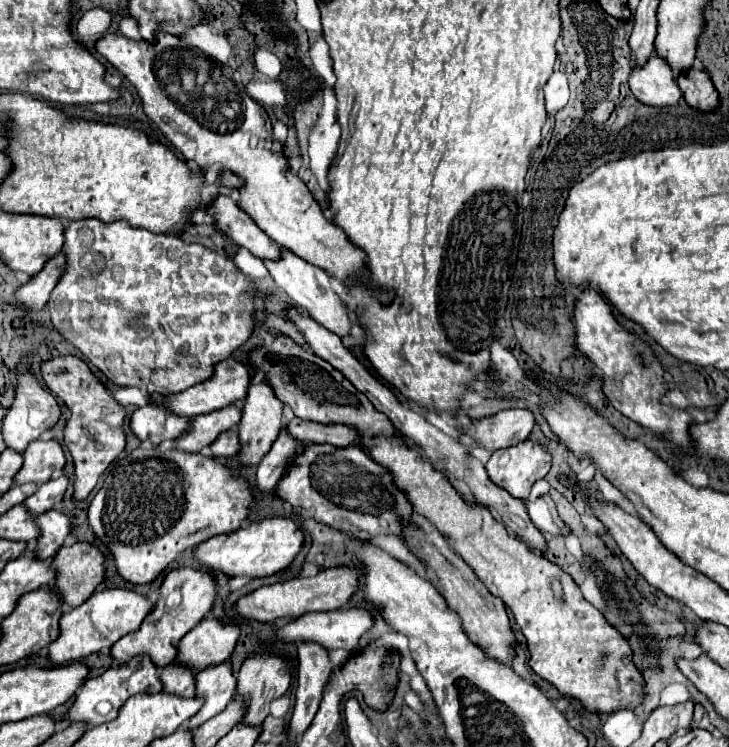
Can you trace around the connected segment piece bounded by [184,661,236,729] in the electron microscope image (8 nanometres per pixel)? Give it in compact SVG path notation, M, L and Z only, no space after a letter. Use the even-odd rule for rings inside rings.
M224 661L220 665L206 667L196 673L196 697L204 699L202 709L186 721L186 729L196 729L210 717L224 711L228 701L232 701L236 693L236 677L232 671L232 663Z

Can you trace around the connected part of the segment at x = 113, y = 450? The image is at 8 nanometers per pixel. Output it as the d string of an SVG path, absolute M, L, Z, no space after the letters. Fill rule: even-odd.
M56 357L42 363L42 377L46 381L46 387L60 401L64 401L72 413L64 429L64 441L68 443L76 467L74 497L86 499L88 493L94 489L98 477L126 447L126 409L114 399L112 391L106 389L106 385L102 385L102 381L78 357Z

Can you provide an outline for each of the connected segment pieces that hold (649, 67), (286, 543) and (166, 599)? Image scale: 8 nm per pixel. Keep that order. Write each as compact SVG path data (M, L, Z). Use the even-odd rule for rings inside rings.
M656 53L644 65L634 65L628 79L634 97L646 105L666 107L682 99L682 91L670 65Z
M268 517L262 521L252 521L238 531L216 535L200 543L192 557L214 571L224 571L228 577L266 577L286 569L296 559L302 545L304 533L290 517Z
M180 567L166 575L160 597L156 601L156 611L152 611L140 625L138 631L128 633L112 647L112 657L116 663L124 663L136 655L148 653L158 667L166 667L176 659L178 641L212 609L216 599L216 581L214 573L208 569L196 567Z

